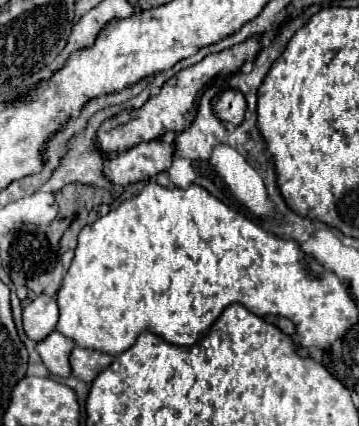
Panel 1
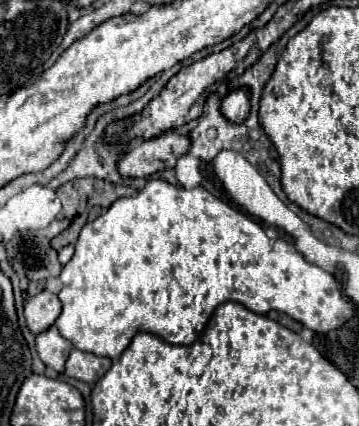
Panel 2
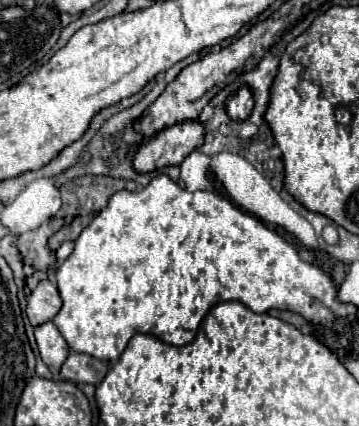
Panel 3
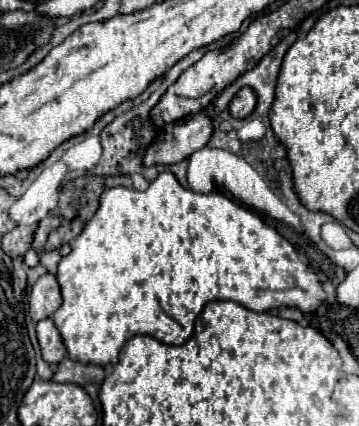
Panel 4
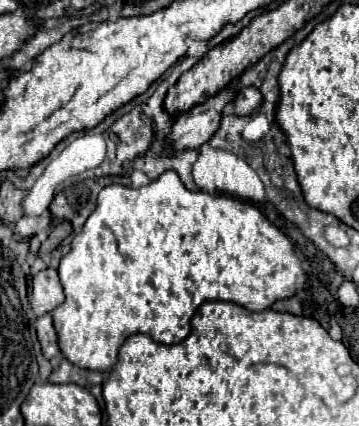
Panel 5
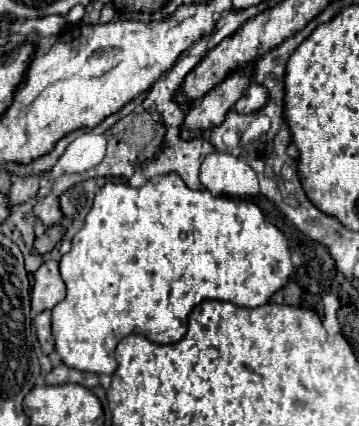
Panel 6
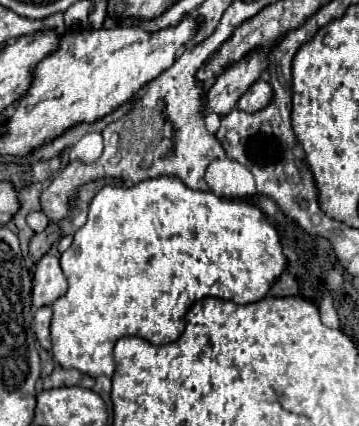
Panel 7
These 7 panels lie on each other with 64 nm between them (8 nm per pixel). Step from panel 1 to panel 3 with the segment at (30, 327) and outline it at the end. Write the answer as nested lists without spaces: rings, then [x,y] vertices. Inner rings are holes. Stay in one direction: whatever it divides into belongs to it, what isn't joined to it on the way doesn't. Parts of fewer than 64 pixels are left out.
[[[42,280],[28,298],[28,320],[32,326],[40,326],[56,316],[56,312],[62,308],[62,298],[58,294],[58,288],[50,280]]]

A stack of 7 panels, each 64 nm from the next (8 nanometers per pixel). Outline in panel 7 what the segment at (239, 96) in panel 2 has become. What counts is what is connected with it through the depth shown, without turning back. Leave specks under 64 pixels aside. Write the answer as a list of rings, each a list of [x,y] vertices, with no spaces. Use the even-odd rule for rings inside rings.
[[[256,80],[248,92],[238,100],[238,106],[244,110],[244,112],[258,112],[262,108],[266,108],[272,100],[272,86],[266,82],[266,80]]]

